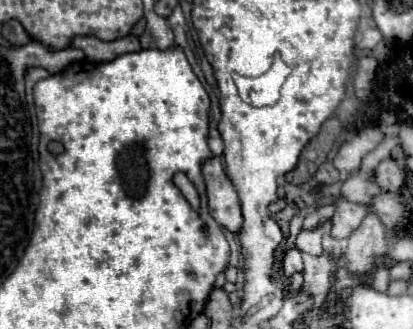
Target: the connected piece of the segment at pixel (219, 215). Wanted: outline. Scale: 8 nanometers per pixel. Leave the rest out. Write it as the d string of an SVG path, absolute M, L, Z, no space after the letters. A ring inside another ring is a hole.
M210 158L204 162L204 180L206 180L206 194L208 194L208 210L210 216L226 230L238 234L242 230L242 212L238 194L228 180L222 160Z

